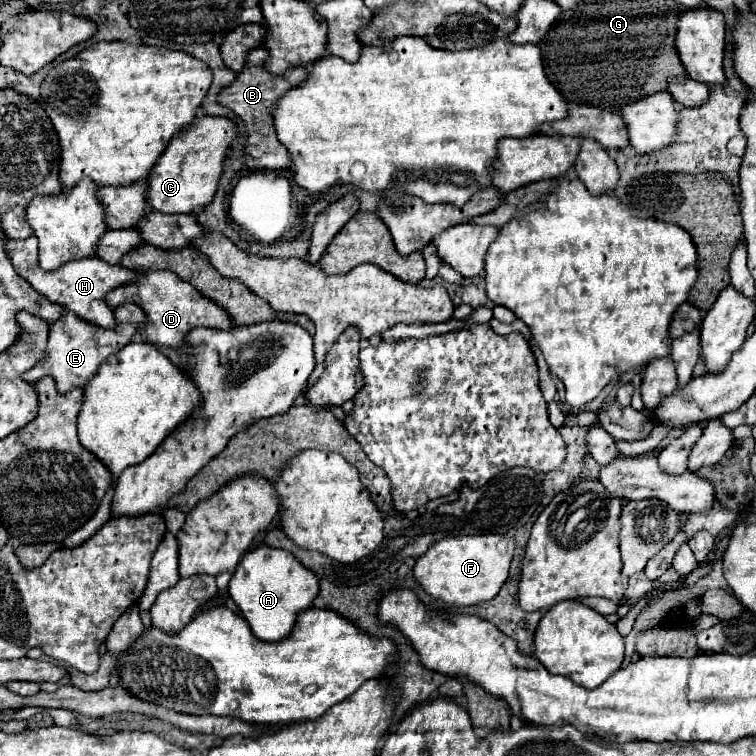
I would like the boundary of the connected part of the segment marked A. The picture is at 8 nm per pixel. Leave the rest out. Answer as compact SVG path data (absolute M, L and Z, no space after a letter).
M261 544L239 560L229 580L229 594L247 620L251 632L265 642L283 640L295 624L297 612L309 608L319 594L317 576L305 568L291 552Z

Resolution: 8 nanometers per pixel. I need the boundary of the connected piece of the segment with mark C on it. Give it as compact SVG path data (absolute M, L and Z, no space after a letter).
M197 116L193 122L171 138L165 152L147 176L145 200L153 210L163 214L191 214L193 208L205 208L217 190L221 166L229 144L237 136L237 128L231 120L219 116Z

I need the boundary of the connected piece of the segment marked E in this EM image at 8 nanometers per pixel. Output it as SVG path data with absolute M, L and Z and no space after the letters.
M65 312L61 316L61 320L55 320L51 324L49 356L41 360L41 366L43 366L45 374L55 380L57 392L65 394L69 388L83 388L91 380L93 372L97 372L97 368L101 366L101 362L105 358L119 352L125 344L131 342L135 330L137 330L135 324L127 326L127 330L123 330L123 332L117 332L111 328L97 328L93 324L85 324L83 320L77 320L77 316L73 316L73 312Z

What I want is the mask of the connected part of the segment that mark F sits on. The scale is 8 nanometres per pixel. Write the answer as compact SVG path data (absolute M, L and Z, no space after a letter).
M475 534L475 536L455 536L441 538L429 550L417 558L413 568L417 582L427 594L457 606L471 606L479 602L493 600L509 576L509 566L513 560L515 540L507 534Z

